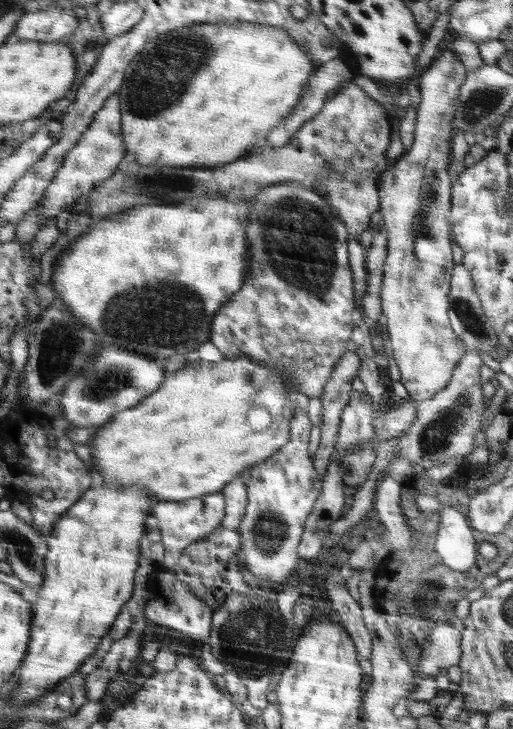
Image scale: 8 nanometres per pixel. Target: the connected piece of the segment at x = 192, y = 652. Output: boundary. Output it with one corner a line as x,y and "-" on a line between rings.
147,620
147,622
148,626
146,626
145,635
143,636
144,639
141,642
141,653
146,644
160,644
158,654
162,650
170,650
176,656
176,662
182,660
182,658
192,658
200,668
202,667
201,654
203,643
201,641
193,640
183,633
157,625
153,621

